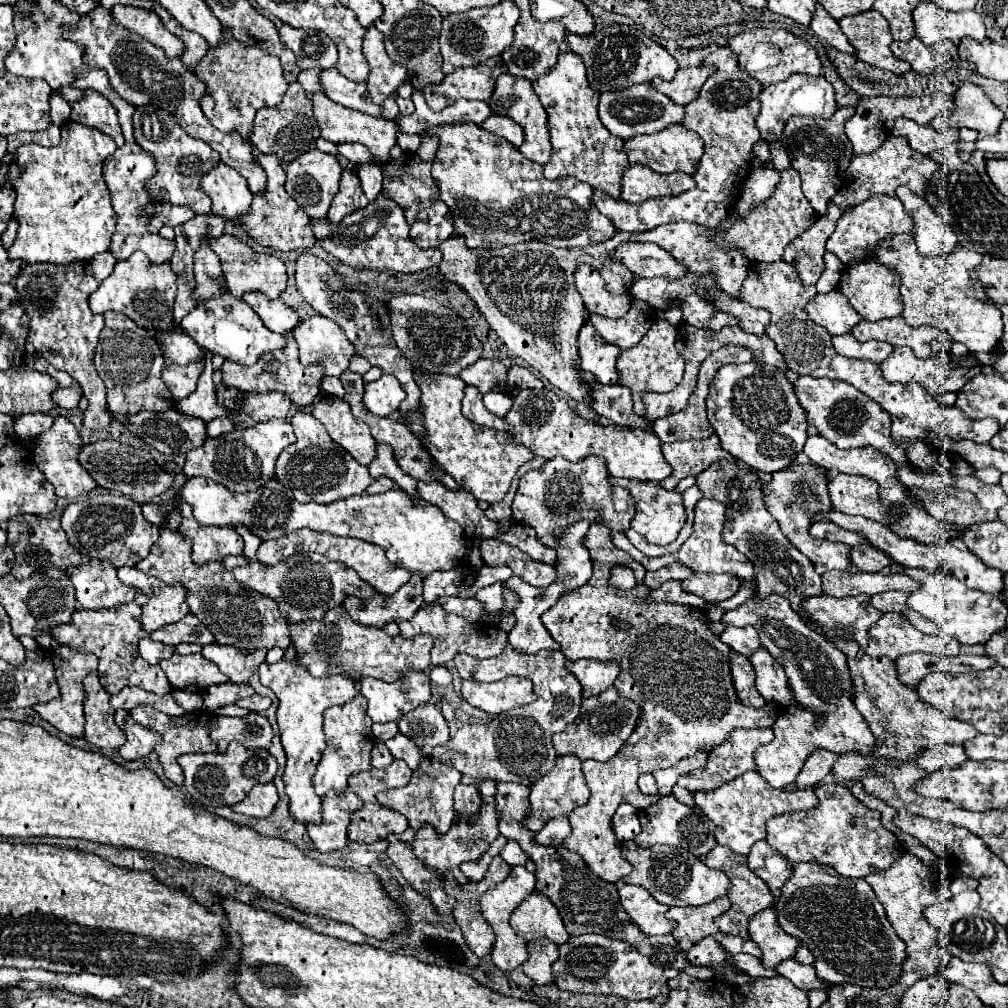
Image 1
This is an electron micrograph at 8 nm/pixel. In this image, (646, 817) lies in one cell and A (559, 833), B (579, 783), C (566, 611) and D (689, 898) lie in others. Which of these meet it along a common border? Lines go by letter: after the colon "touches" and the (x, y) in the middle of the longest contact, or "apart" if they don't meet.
A: apart
B: apart
C: touches (649, 805)
D: touches (668, 845)

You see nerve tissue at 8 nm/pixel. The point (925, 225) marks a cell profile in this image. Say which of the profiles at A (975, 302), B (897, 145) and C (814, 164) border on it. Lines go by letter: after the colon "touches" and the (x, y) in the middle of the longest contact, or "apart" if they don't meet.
A: touches (931, 255)
B: touches (909, 190)
C: apart

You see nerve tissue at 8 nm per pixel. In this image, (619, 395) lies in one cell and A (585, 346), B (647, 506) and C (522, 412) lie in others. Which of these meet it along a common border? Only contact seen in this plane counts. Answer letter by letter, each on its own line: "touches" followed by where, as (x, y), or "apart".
A: touches (596, 378)
B: apart
C: touches (632, 427)

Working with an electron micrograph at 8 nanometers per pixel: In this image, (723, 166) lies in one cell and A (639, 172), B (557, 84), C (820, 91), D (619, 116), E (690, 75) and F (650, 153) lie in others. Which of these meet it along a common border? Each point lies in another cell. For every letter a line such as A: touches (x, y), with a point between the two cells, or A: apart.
A: touches (654, 197)
B: touches (606, 193)
C: touches (756, 115)
D: touches (684, 114)
E: touches (703, 83)
F: touches (703, 144)

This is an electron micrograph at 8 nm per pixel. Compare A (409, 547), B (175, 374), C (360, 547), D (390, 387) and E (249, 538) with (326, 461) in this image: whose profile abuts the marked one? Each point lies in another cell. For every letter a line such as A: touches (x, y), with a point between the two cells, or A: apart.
A: touches (312, 501)
B: apart
C: apart
D: apart
E: apart

